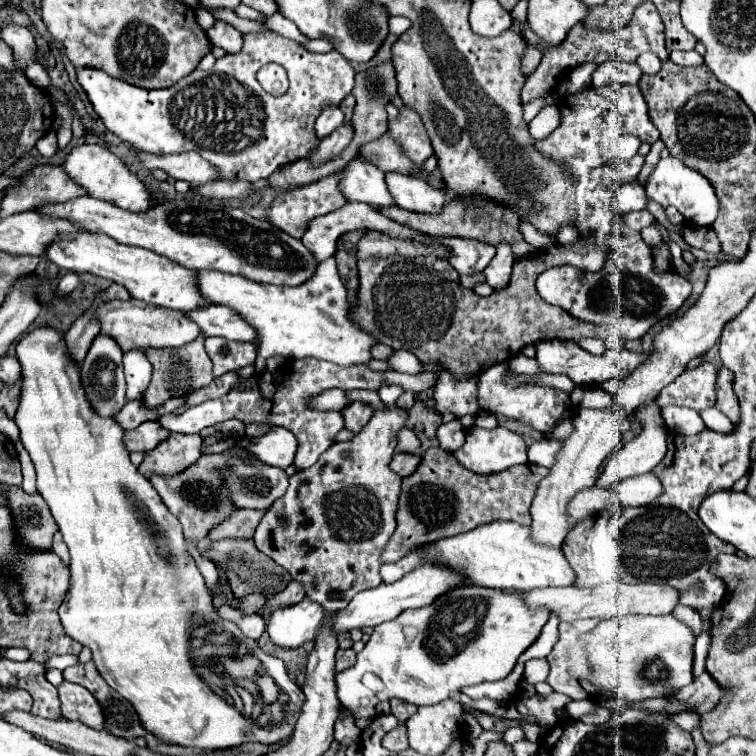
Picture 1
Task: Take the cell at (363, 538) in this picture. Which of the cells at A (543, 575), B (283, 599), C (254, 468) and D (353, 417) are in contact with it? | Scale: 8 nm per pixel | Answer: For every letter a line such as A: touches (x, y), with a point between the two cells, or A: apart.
A: touches (379, 573)
B: touches (301, 583)
C: touches (281, 496)
D: touches (367, 422)

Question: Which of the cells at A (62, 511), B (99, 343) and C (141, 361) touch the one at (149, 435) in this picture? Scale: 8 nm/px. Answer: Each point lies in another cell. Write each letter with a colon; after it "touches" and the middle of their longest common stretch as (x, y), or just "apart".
A: touches (125, 443)
B: apart
C: apart

